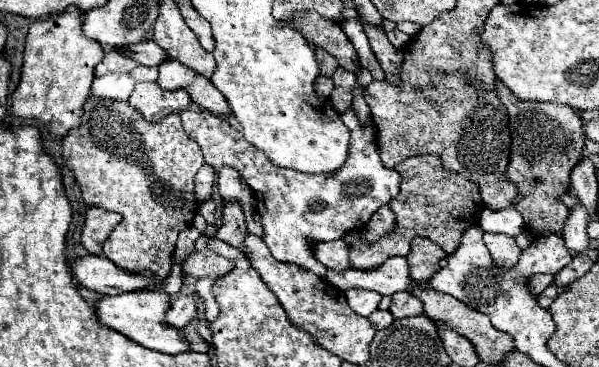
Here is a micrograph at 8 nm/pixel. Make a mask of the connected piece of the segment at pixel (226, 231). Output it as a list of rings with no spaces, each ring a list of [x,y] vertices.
[[[228,201],[222,207],[222,225],[216,229],[216,237],[236,249],[240,249],[240,237],[246,233],[244,213],[238,201]]]

